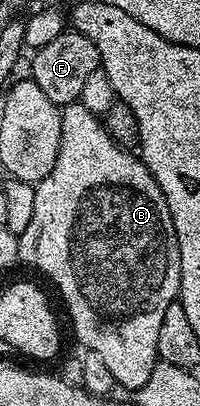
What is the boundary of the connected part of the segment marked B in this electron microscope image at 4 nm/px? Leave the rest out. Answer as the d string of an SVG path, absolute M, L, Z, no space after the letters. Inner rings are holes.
M81 103L62 105L60 148L57 150L56 162L49 174L35 184L35 197L33 198L33 219L29 226L19 235L19 260L22 263L32 264L43 276L48 276L55 283L67 312L71 315L71 328L75 336L84 345L86 351L98 354L109 374L113 374L116 385L120 389L134 390L140 388L148 381L149 374L155 368L159 351L157 350L157 333L161 330L161 318L165 309L176 303L181 282L181 254L177 246L177 234L173 230L173 218L169 214L169 202L165 202L165 194L161 194L161 186L149 174L142 159L134 151L123 148L105 130L102 119L95 116Z

